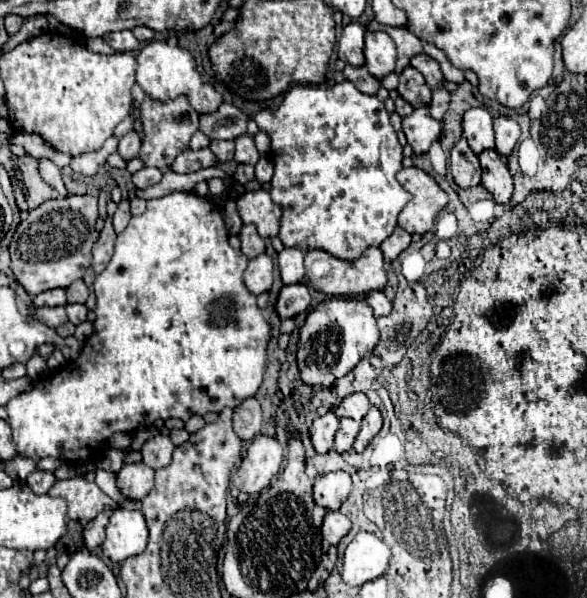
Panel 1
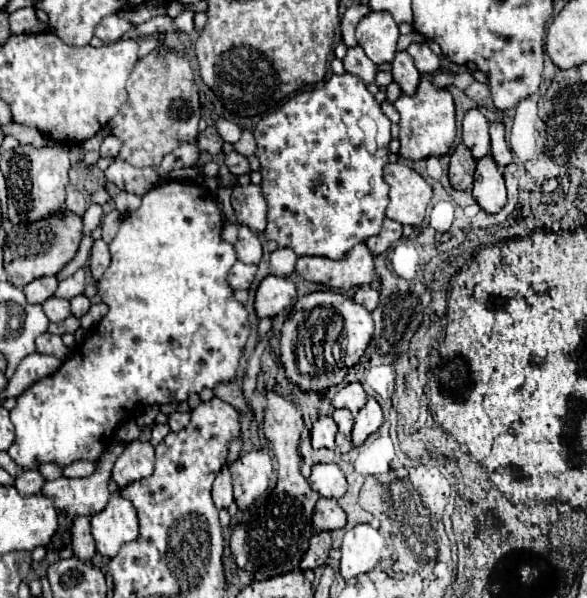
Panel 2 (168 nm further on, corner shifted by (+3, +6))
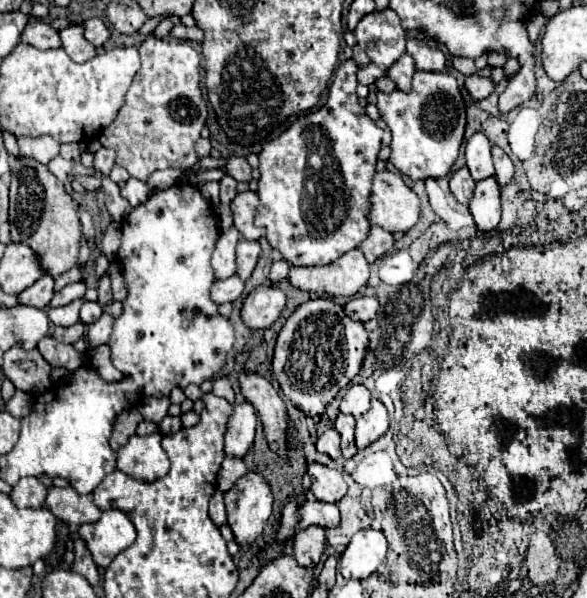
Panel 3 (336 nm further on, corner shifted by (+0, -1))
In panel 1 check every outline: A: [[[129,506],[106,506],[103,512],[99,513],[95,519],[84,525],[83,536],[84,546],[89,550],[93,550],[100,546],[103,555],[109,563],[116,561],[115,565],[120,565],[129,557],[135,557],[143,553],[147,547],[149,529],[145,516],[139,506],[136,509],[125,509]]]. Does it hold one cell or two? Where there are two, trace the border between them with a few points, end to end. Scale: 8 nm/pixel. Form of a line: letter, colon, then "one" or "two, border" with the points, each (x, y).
A: two, border (116, 507), (109, 516), (104, 529), (105, 538), (100, 546)

